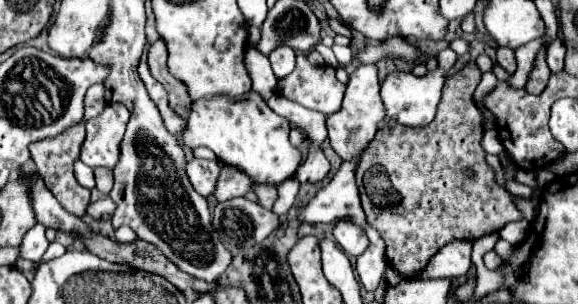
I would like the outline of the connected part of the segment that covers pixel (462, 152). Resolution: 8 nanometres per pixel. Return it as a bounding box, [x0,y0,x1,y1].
[357,62,521,278]

